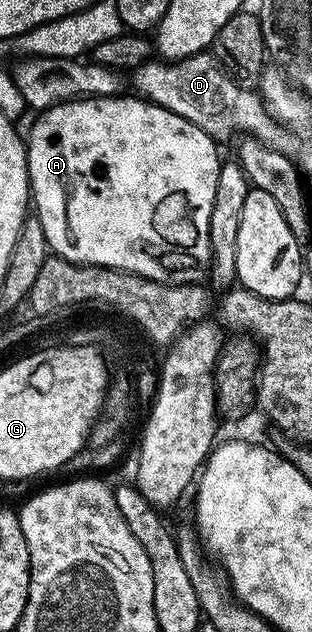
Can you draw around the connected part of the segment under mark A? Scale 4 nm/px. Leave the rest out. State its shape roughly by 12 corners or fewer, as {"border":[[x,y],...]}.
{"border":[[136,95],[44,109],[64,260],[201,284],[218,141]]}

